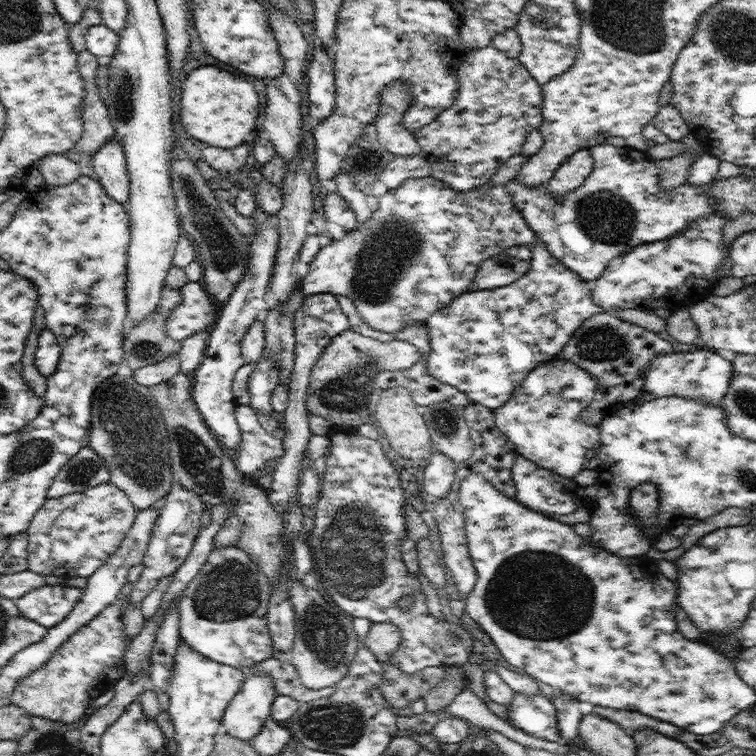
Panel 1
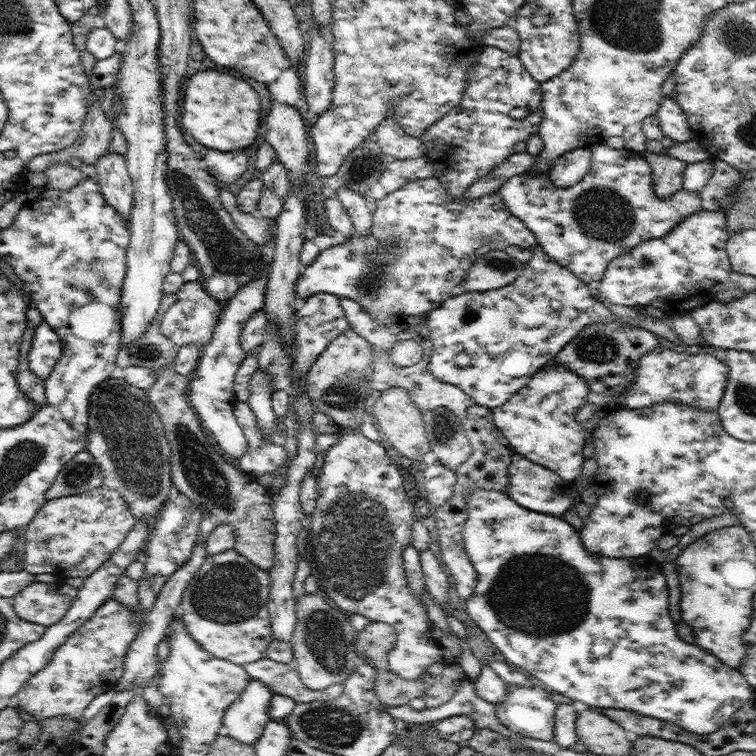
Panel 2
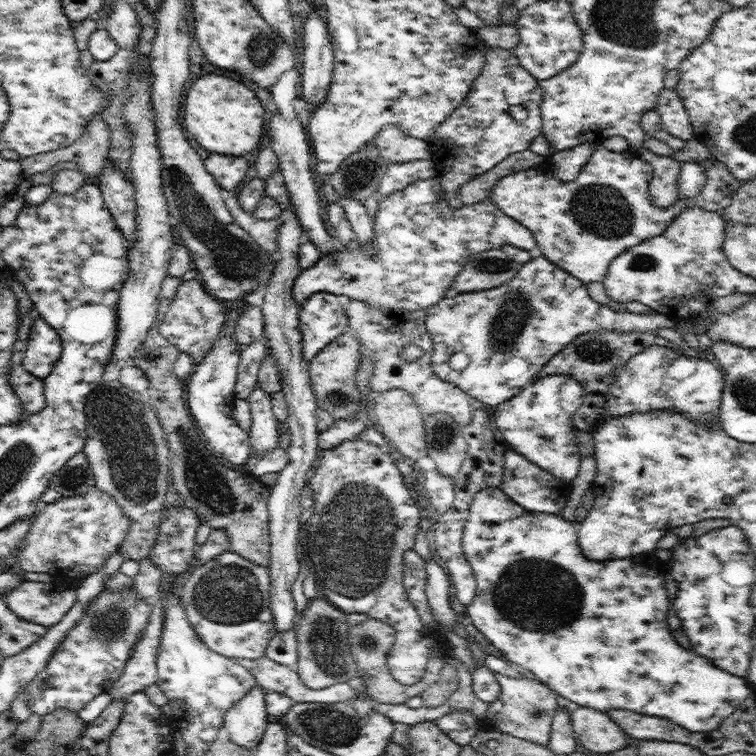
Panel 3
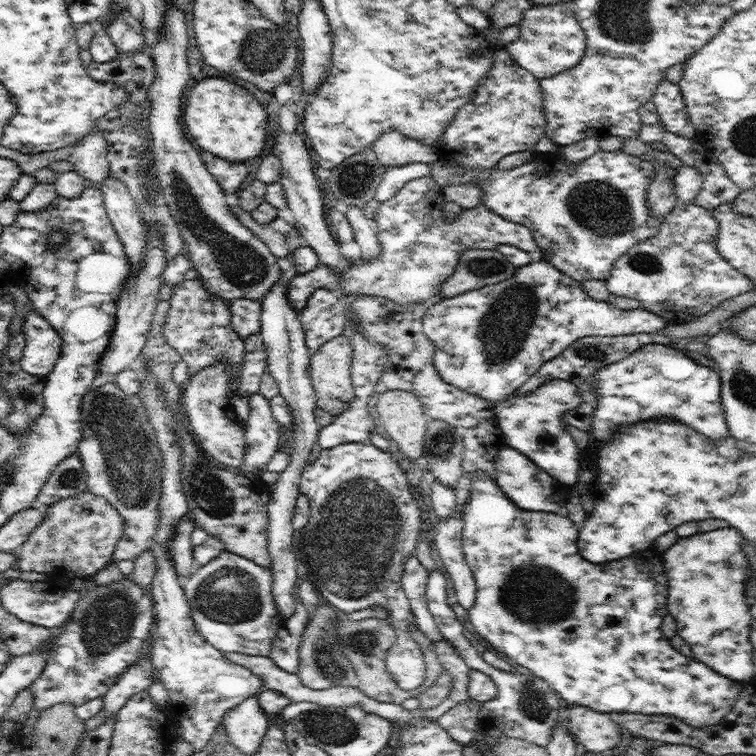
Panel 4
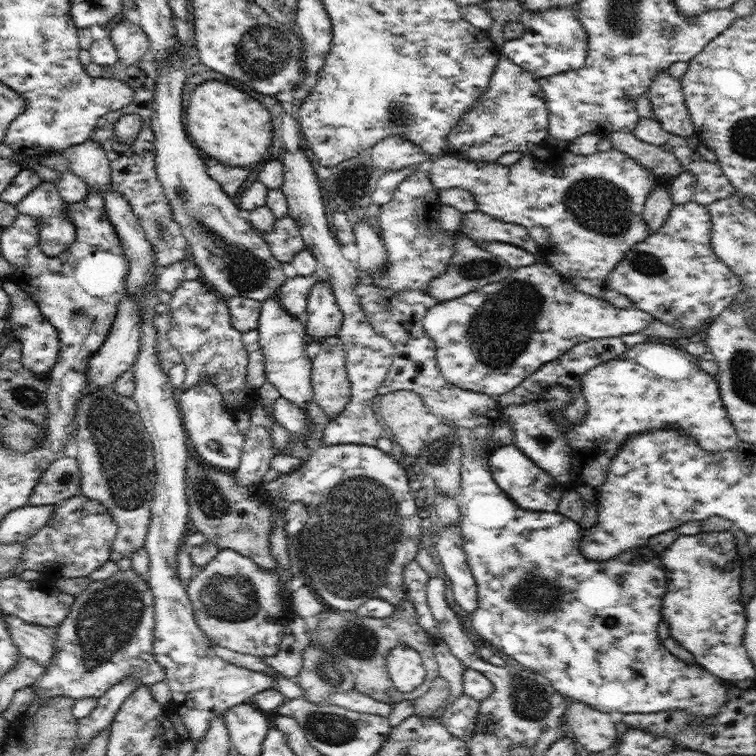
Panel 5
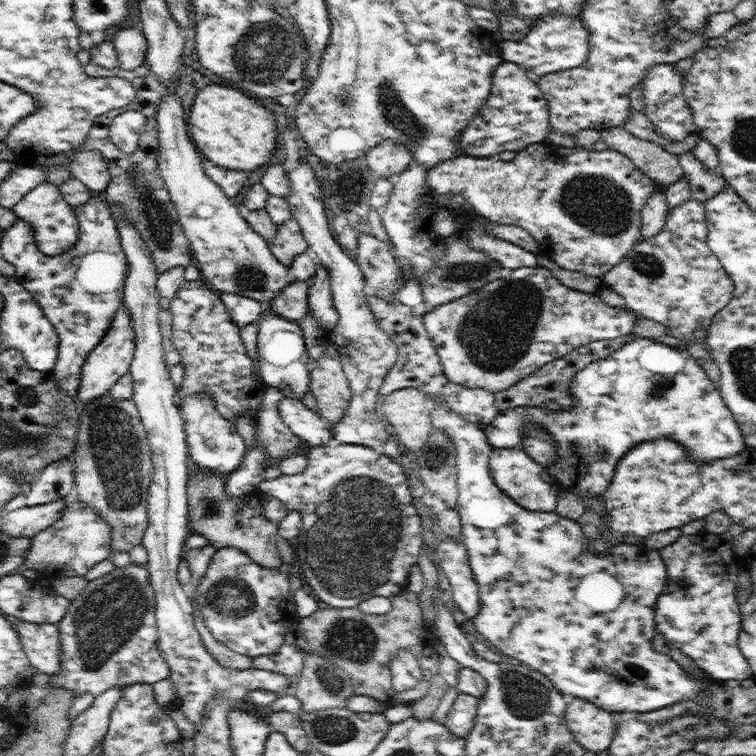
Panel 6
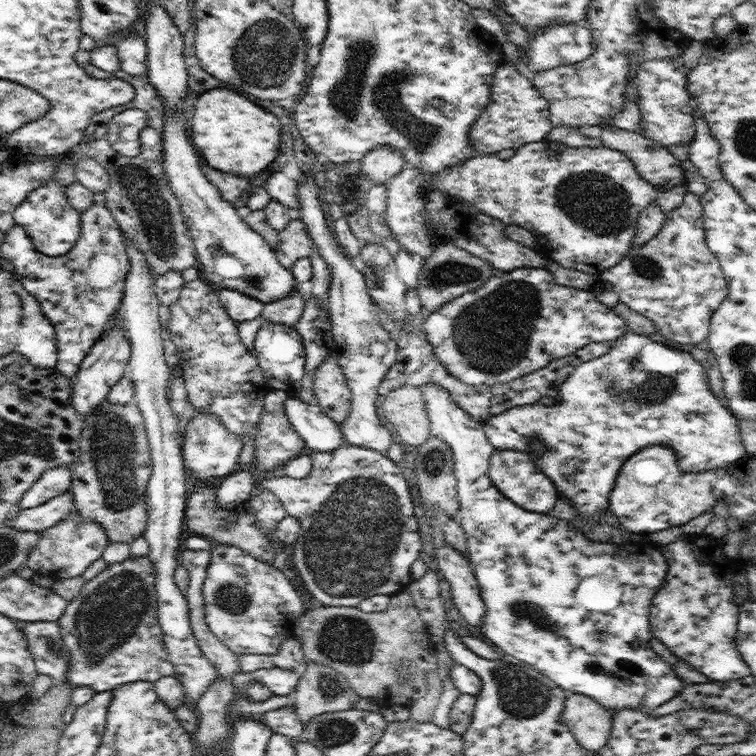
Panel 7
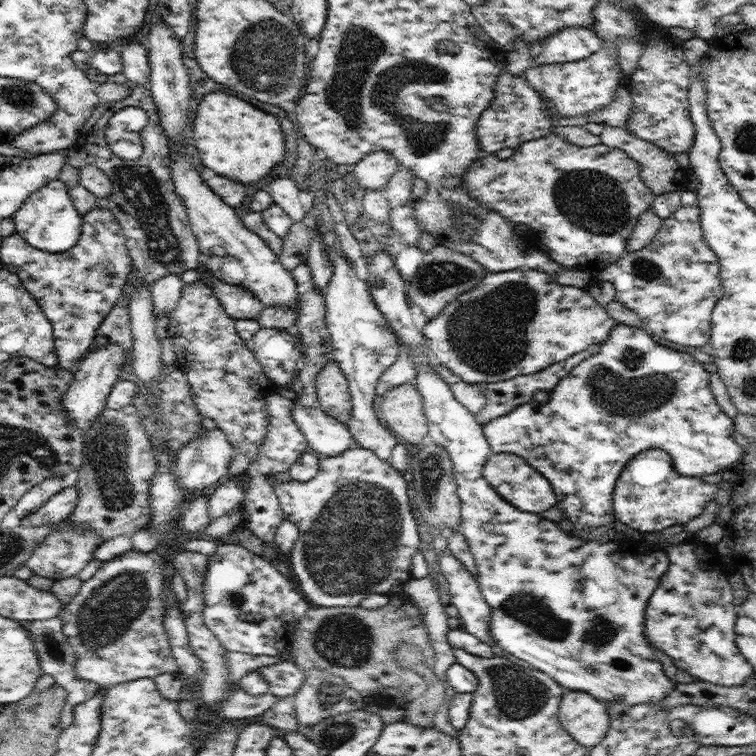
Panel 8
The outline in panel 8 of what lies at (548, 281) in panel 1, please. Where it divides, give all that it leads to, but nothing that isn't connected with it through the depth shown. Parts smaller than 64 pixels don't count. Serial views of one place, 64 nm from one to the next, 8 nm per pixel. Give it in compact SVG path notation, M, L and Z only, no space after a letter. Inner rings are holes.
M516 268L504 272L487 273L482 277L480 283L474 288L462 293L456 300L449 302L436 318L428 319L423 329L423 337L427 352L431 354L435 362L450 369L454 374L460 376L463 381L468 383L495 383L514 378L518 375L530 375L540 372L554 363L563 362L566 358L578 354L588 349L591 345L598 345L608 339L612 328L618 324L602 304L596 302L596 297L592 295L588 288L578 288L576 286L563 286L556 282L556 277L536 270Z

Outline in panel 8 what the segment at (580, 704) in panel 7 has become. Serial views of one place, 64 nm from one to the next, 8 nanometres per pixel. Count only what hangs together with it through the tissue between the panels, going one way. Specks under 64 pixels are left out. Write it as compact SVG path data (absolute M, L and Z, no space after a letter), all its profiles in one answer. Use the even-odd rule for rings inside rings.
M563 689L559 720L562 728L588 748L600 744L610 727L608 706L588 692Z

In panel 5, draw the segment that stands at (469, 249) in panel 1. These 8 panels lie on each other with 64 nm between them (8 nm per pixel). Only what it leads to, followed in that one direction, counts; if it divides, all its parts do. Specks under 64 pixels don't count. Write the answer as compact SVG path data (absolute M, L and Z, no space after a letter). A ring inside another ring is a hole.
M418 164L412 175L401 180L392 199L380 207L377 220L381 227L380 238L388 253L388 266L384 274L372 280L372 284L382 288L390 287L394 294L416 289L428 294L428 284L438 273L446 271L446 267L452 262L454 239L458 233L466 235L478 246L496 241L516 245L533 255L540 253L538 244L524 226L496 220L494 216L488 216L480 210L464 213L458 232L444 232L438 224L438 213L441 209L439 192L431 184L427 171L427 165ZM316 272L310 276L296 276L294 278L287 278L286 282L280 286L277 291L278 302L280 306L296 316L300 320L306 319L306 300L310 294L310 289L314 287L318 279L326 279L329 281L328 276L318 276Z

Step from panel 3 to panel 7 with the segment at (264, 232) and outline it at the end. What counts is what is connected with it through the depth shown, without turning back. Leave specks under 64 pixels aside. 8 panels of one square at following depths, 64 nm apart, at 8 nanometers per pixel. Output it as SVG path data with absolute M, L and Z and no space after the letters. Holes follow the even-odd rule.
M292 219L288 226L279 232L280 244L275 253L280 264L283 264L288 270L300 260L306 258L314 249L312 239L308 235L306 223L302 219Z

